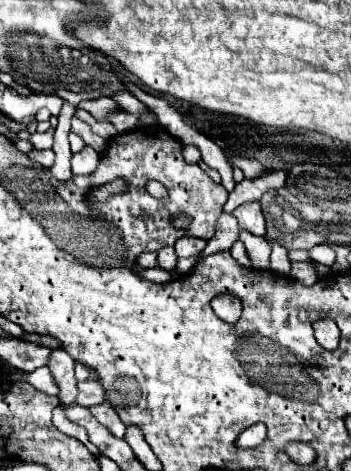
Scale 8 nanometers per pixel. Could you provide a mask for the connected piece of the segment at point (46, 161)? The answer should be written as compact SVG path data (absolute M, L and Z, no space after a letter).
M49 149L49 151L31 151L29 155L27 155L31 161L35 161L35 163L39 163L41 167L51 167L53 165L53 161L55 161L55 153Z

